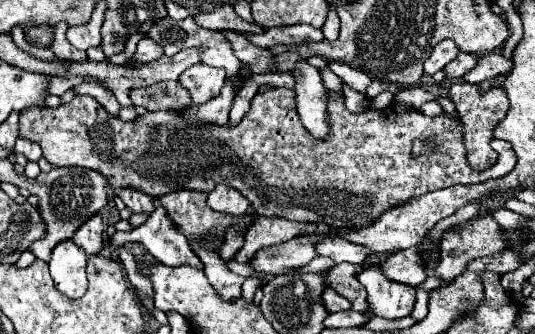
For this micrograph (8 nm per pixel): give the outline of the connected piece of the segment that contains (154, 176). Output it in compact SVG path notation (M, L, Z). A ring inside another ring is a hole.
M273 87L269 91L263 91L263 93L257 93L253 99L251 99L251 107L249 111L245 113L245 117L239 121L239 125L235 127L229 127L229 125L213 125L213 123L189 123L183 113L185 109L173 109L173 111L153 111L153 113L143 113L139 115L137 119L133 121L121 121L119 117L113 117L109 115L93 97L87 97L87 95L77 95L73 97L71 103L67 105L61 105L57 109L49 109L49 107L27 107L25 111L21 111L21 137L27 137L31 141L37 141L43 149L43 157L53 165L53 167L87 167L87 169L93 169L101 175L107 177L109 185L113 189L137 189L137 191L143 191L145 195L149 197L161 197L161 195L167 195L171 191L181 191L181 189L189 189L189 191L205 191L205 193L211 193L215 189L217 183L225 183L225 185L231 185L233 189L237 189L241 195L245 195L245 199L249 199L251 203L251 209L263 217L281 217L281 219L289 219L289 221L311 221L311 223L325 223L329 227L335 227L335 229L357 229L357 227L367 227L369 223L373 223L375 219L379 219L383 215L383 211L387 211L389 207L395 207L397 203L407 203L409 199L417 197L417 195L423 195L423 193L429 193L429 191L437 191L437 189L445 189L445 187L451 187L451 185L467 185L467 183L481 183L481 181L489 181L489 179L497 179L501 175L507 175L513 167L515 167L515 151L513 147L507 143L507 141L501 141L501 147L499 147L499 159L493 167L489 167L487 171L473 171L467 163L467 155L465 155L465 145L463 145L463 125L459 121L453 121L449 115L439 115L439 117L427 117L423 115L421 111L405 105L405 103L397 103L393 101L393 109L373 109L373 107L367 107L365 111L361 113L351 113L347 111L345 107L345 99L341 93L337 91L327 91L327 111L331 115L331 131L327 133L325 139L315 139L301 123L299 119L299 113L297 113L297 105L295 105L295 91L291 89L283 89L283 87ZM429 137L435 137L433 141L437 143L435 149L427 147L425 141ZM419 139L423 143L423 151L413 159L413 141Z

